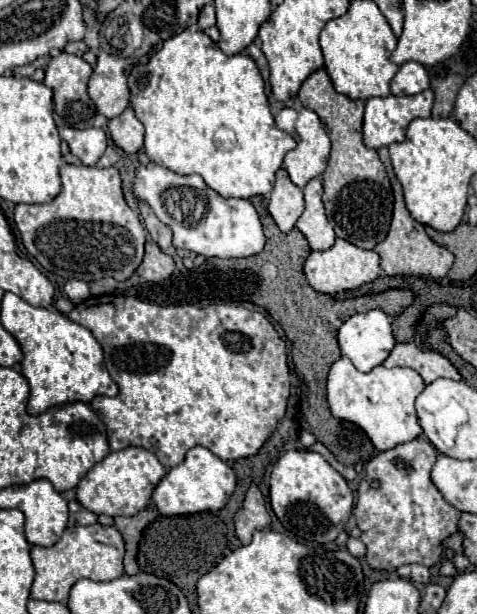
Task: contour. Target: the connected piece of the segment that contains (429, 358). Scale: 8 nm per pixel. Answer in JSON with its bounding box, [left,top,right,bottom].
[384,342,460,384]

